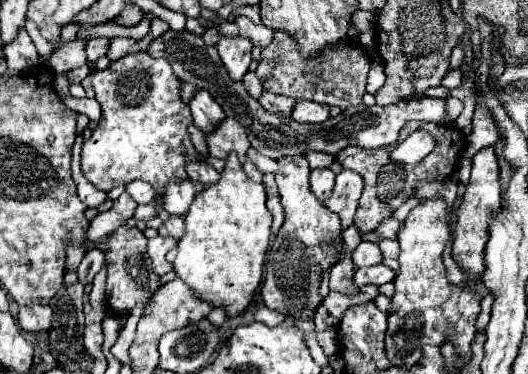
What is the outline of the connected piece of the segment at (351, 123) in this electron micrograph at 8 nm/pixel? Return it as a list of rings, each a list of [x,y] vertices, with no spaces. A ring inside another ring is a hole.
[[[168,31],[164,37],[158,37],[152,41],[148,47],[148,53],[152,57],[162,57],[166,59],[174,73],[188,83],[194,83],[202,89],[206,89],[224,109],[228,117],[234,117],[240,121],[240,125],[246,129],[246,135],[252,143],[252,147],[270,157],[270,159],[280,159],[284,155],[302,155],[306,151],[324,151],[336,155],[348,145],[358,145],[366,149],[378,149],[384,145],[392,145],[394,139],[398,139],[398,131],[408,123],[408,121],[434,121],[442,123],[446,119],[446,101],[444,99],[414,99],[414,101],[398,101],[394,105],[356,105],[352,109],[342,111],[338,117],[330,117],[326,123],[320,125],[308,125],[308,123],[298,123],[294,119],[286,117],[272,117],[272,113],[264,111],[258,101],[254,101],[242,83],[236,83],[228,77],[220,55],[216,47],[208,47],[202,37],[192,35],[188,31]]]

